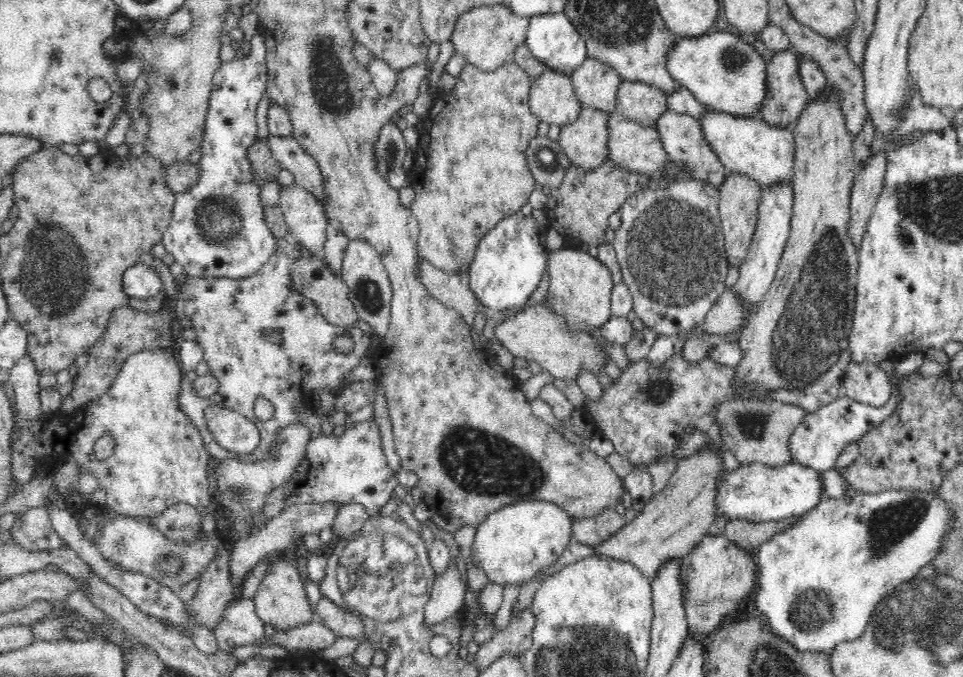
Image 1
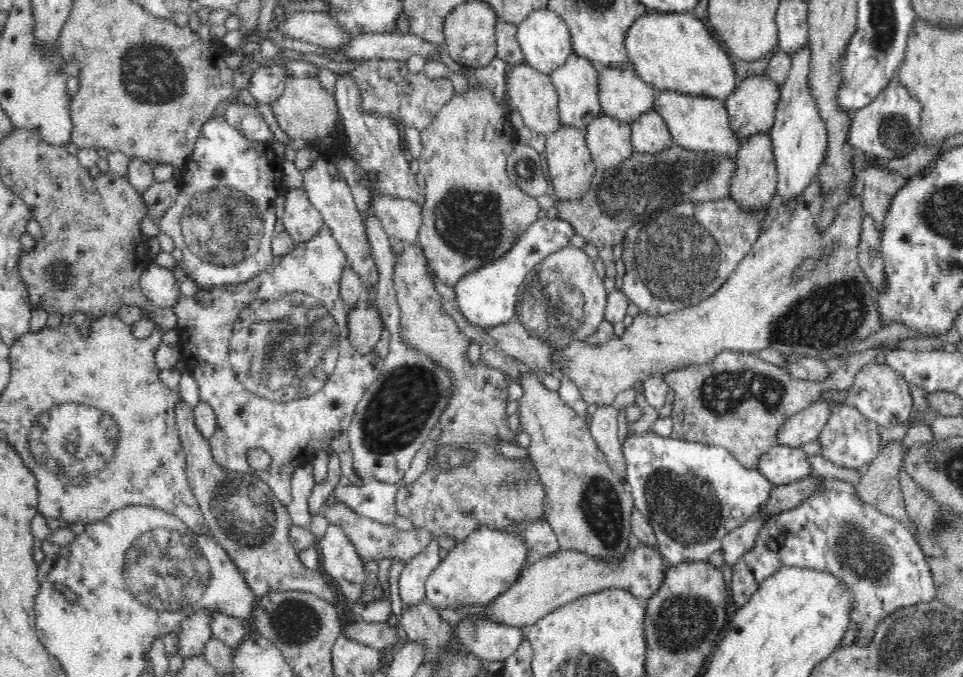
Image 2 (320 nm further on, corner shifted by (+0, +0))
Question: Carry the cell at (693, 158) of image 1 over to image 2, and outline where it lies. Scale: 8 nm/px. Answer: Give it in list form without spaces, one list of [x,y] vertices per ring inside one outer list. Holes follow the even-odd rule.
[[[656,111],[640,115],[631,125],[631,144],[638,153],[660,153],[671,149],[672,136],[666,122]]]

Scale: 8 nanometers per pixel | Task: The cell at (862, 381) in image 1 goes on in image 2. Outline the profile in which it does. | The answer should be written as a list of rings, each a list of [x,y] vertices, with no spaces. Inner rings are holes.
[[[872,362],[860,369],[849,386],[847,404],[856,407],[866,418],[875,422],[881,429],[904,424],[912,410],[912,395],[909,382],[898,374],[888,363]]]

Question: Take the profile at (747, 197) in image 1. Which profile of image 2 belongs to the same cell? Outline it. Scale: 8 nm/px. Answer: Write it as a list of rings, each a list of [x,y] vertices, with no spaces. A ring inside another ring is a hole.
[[[756,133],[740,145],[735,158],[736,170],[730,180],[729,196],[744,212],[758,213],[766,208],[777,191],[776,163],[773,160],[773,145],[769,133]]]

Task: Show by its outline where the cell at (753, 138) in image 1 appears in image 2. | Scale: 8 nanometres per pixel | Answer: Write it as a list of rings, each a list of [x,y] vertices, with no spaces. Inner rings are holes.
[[[659,91],[653,110],[666,122],[669,134],[672,136],[672,143],[675,145],[696,152],[722,154],[732,159],[738,156],[741,142],[739,135],[731,129],[724,100]]]

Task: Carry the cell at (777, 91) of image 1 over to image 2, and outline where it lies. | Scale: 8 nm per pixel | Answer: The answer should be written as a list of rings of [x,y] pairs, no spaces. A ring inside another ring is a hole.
[[[763,74],[746,78],[730,96],[724,99],[731,129],[739,135],[741,143],[748,137],[754,136],[753,134],[769,132],[775,119],[776,105],[780,95],[780,87]]]

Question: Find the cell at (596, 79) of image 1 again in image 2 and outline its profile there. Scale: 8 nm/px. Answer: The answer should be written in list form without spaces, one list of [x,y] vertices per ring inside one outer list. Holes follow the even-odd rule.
[[[573,53],[563,66],[556,68],[549,76],[558,93],[558,114],[562,126],[585,129],[602,114],[599,103],[599,68],[587,58]]]

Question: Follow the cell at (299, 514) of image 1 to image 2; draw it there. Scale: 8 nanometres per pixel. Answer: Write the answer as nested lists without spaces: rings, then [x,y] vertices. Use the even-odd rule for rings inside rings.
[[[198,610],[184,618],[179,636],[179,652],[183,658],[203,654],[205,643],[212,637],[210,625],[217,610]]]

